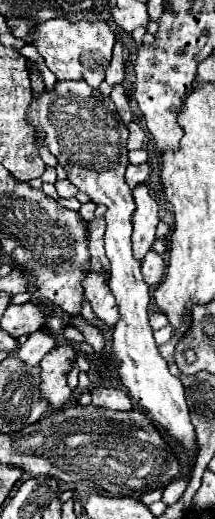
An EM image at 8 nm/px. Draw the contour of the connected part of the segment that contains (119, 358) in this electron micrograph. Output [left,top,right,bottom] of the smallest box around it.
[27,80,195,452]

